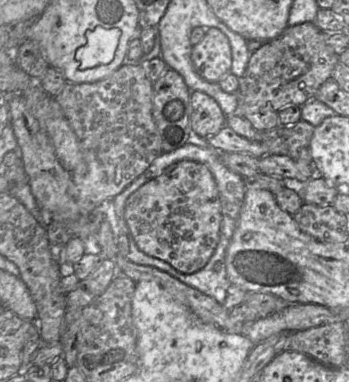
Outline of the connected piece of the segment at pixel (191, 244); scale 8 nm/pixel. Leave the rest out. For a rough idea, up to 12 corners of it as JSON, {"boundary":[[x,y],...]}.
{"boundary":[[183,160],[126,202],[141,251],[206,266],[222,210],[209,168]]}

